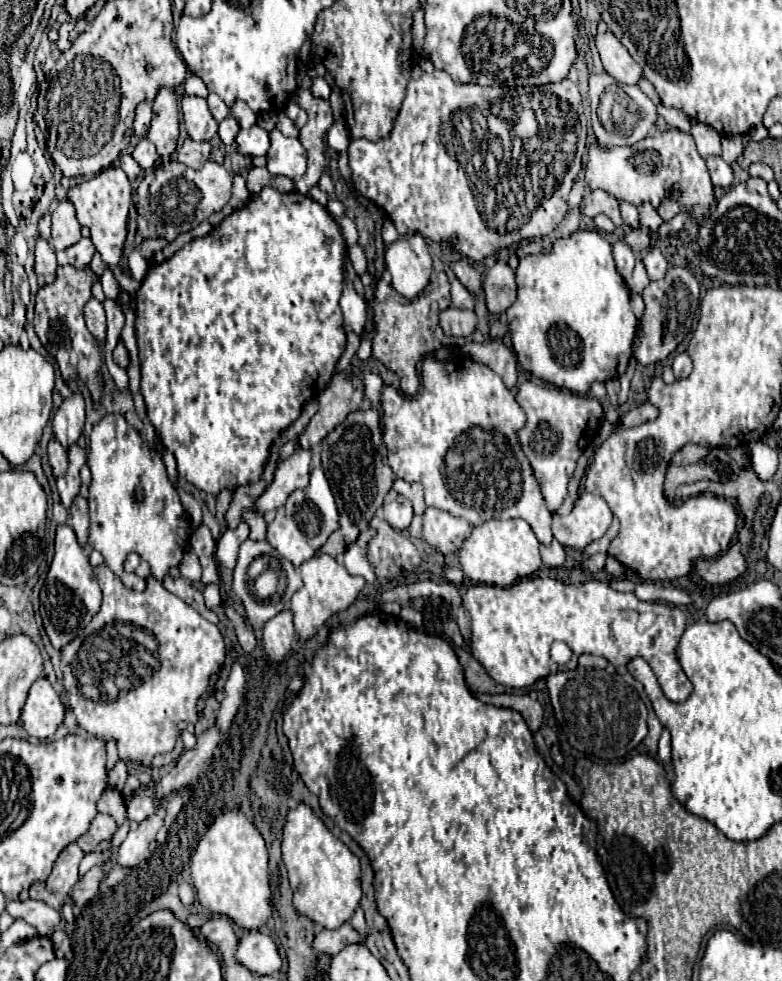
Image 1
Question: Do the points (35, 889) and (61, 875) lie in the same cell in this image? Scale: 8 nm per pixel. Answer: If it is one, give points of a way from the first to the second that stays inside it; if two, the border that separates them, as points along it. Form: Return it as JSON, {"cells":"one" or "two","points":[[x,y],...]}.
{"cells":"two","points":[[45,883],[46,888],[50,892],[55,893],[55,895],[60,896],[60,898],[62,899]]}

